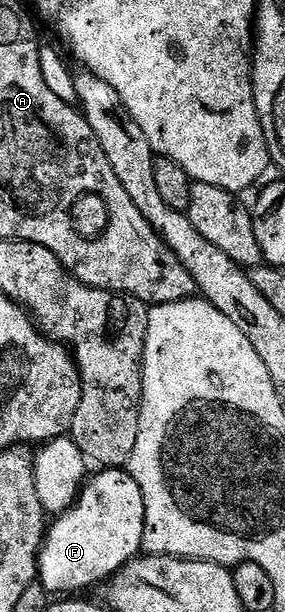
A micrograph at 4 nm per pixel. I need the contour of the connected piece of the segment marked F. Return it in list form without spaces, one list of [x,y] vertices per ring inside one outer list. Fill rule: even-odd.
[[[103,468],[98,473],[99,475],[95,479],[92,477],[80,491],[75,506],[58,515],[50,523],[39,558],[38,576],[38,581],[48,595],[71,596],[76,592],[83,592],[79,590],[89,589],[90,586],[98,587],[143,550],[145,500],[141,496],[137,480],[133,480],[131,473],[123,468]]]

